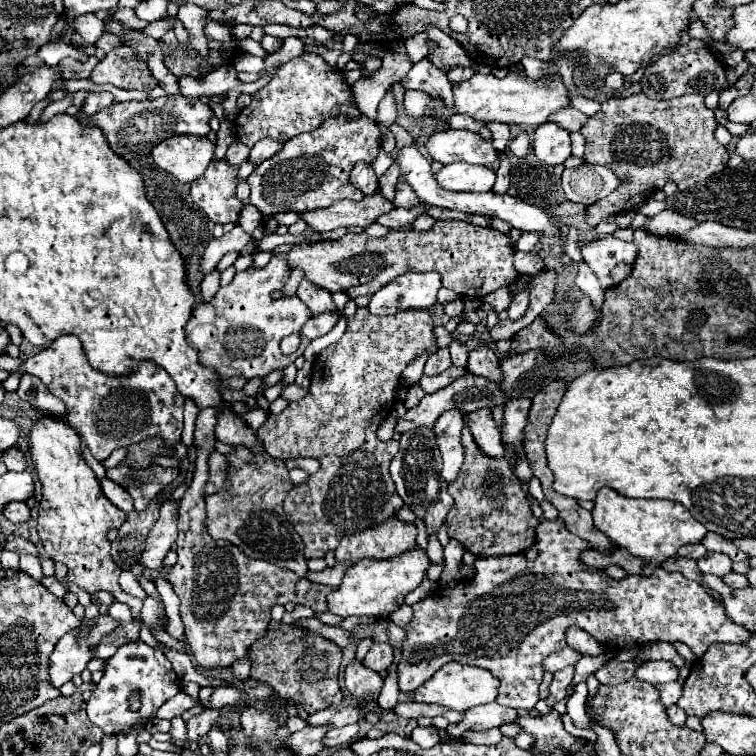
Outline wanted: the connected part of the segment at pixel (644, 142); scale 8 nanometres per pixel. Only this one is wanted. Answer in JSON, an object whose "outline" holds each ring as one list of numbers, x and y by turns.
{"outline":[[645,94,629,98,607,98,601,112,591,116,581,128,587,140,587,164,611,168,619,178,629,178,623,188,617,188,607,198,587,206,585,220,591,228,609,216,635,210,651,198,651,194,667,182,675,182,679,190,705,180,727,166,729,152,715,140,715,114,705,108,703,96,681,96,673,100,651,100]]}

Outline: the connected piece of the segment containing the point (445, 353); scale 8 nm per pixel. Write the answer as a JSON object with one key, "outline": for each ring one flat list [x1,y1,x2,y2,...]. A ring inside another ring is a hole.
{"outline":[[439,348,437,354,433,354,427,362,425,362,425,374,433,376,433,374,441,374,443,370,447,370,451,366,451,358,449,358,449,348]]}

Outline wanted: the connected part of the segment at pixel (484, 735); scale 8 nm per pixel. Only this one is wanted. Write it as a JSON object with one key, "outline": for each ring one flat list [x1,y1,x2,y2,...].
{"outline":[[492,728,484,731,467,730,463,734,465,742,473,742,473,744,497,744,503,737,499,728]]}

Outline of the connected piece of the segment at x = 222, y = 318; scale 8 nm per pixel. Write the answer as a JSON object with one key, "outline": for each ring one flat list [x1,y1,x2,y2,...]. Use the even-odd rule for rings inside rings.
{"outline":[[275,254,265,268,247,268,237,272,231,284,221,286,209,302,195,306,185,326,185,334,187,342,193,342,193,346,199,350,199,360,203,366,211,366,223,378,239,374,245,378,265,378,277,368,287,368,303,354,309,338,301,334,301,328,311,318,311,312,297,296,273,296,275,292,283,290,289,274,291,268,287,266,287,254],[295,332,301,334,299,350,291,356,283,356,279,342]]}

